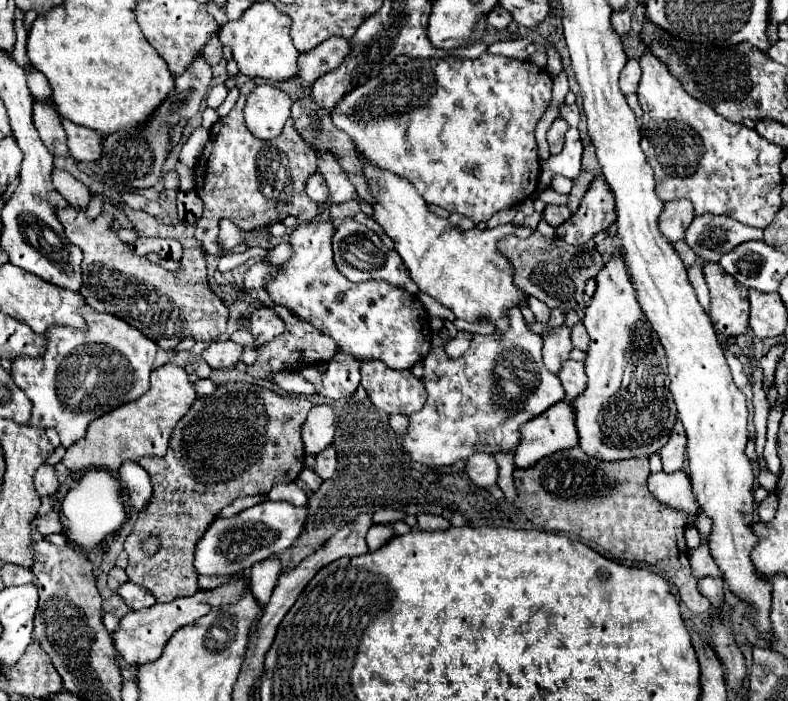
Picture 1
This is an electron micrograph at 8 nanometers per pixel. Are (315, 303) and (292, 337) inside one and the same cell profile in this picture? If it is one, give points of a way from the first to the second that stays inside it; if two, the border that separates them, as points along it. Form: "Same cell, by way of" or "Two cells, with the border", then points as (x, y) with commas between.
Two cells, with the border (276, 305), (289, 309), (296, 317), (307, 321), (310, 325), (314, 325), (318, 331), (329, 335), (339, 345), (339, 355)

